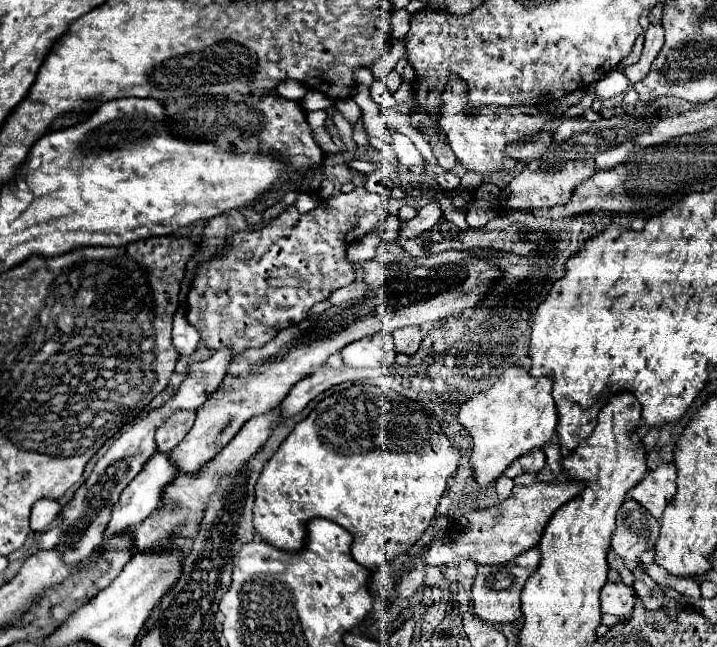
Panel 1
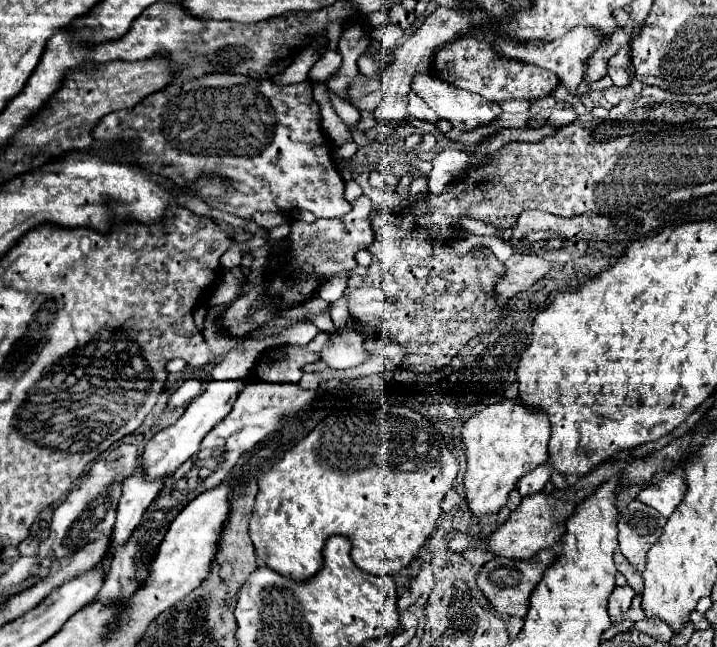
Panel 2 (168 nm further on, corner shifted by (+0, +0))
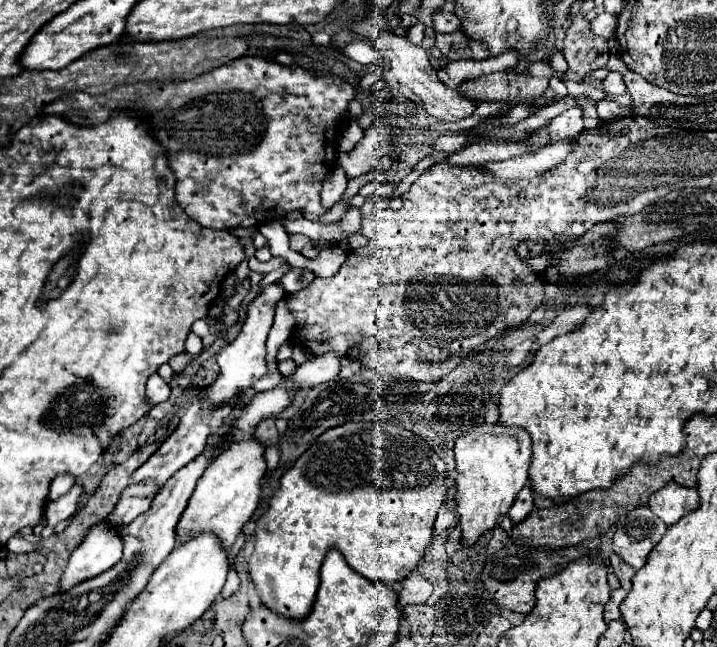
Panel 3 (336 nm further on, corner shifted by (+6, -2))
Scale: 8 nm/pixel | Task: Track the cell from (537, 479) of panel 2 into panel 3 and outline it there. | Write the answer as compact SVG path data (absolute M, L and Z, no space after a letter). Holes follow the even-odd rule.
M523 487L523 491L519 491L515 503L511 505L511 511L509 511L509 517L513 523L519 523L525 515L529 515L529 511L533 509L533 491L531 487Z

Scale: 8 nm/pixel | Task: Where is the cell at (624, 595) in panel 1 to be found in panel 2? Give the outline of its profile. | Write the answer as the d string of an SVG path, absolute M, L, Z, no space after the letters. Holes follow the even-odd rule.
M629 585L617 587L613 591L611 599L609 599L609 615L611 615L611 619L617 619L621 613L625 613L629 609L629 605L631 605L631 601L633 601L635 595L637 593Z

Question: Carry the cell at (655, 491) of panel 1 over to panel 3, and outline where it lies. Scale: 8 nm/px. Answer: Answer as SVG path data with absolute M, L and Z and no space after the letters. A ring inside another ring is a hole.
M669 483L667 487L661 487L651 495L647 501L649 509L663 519L667 525L679 521L685 513L693 511L699 505L699 497L695 487L679 487L677 483Z

